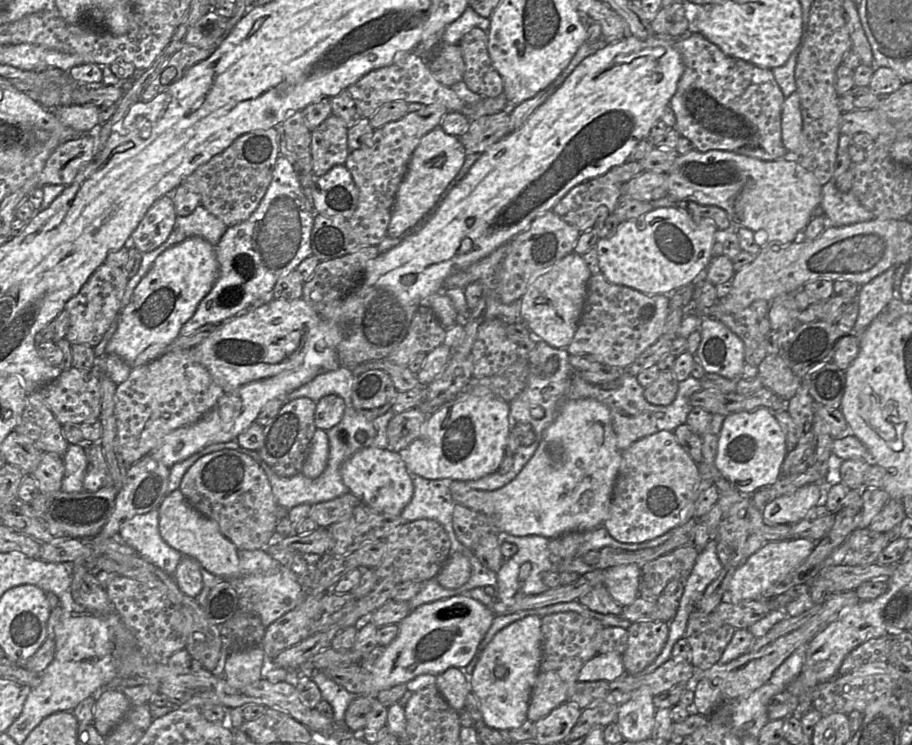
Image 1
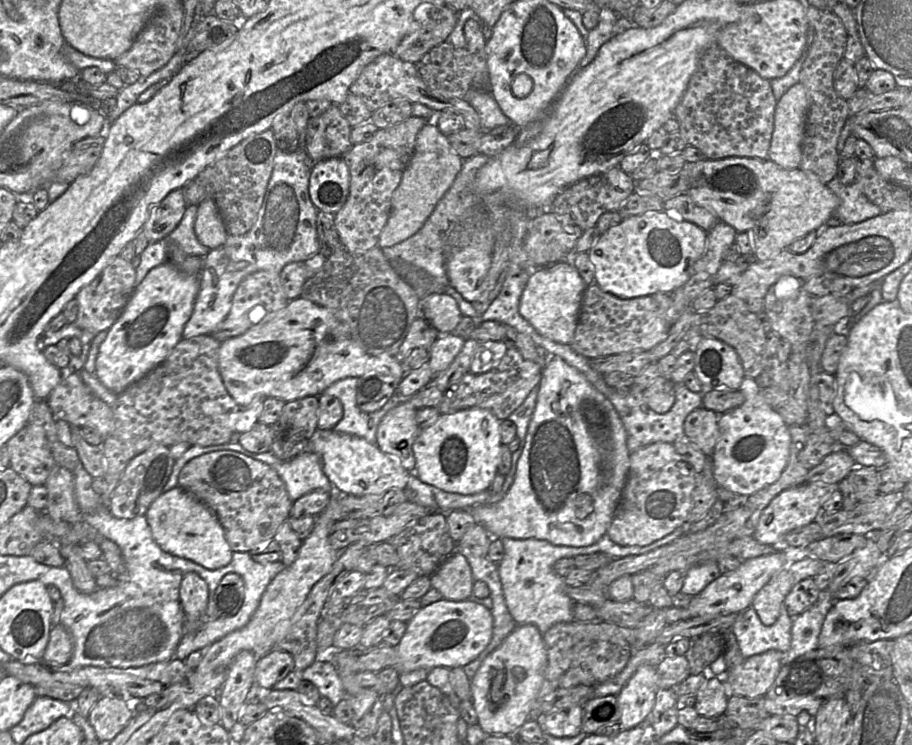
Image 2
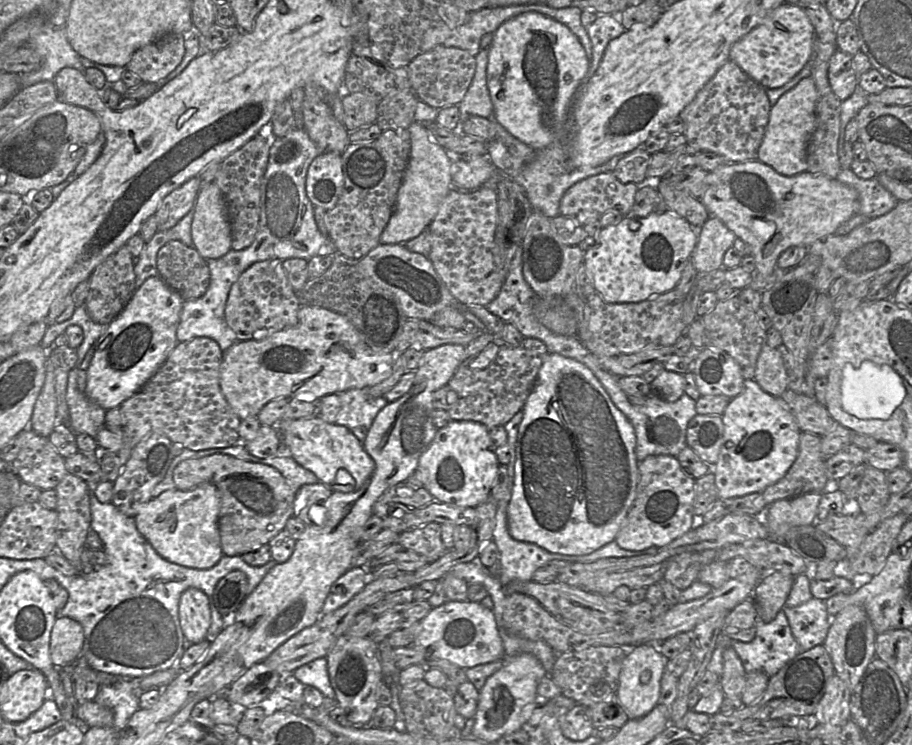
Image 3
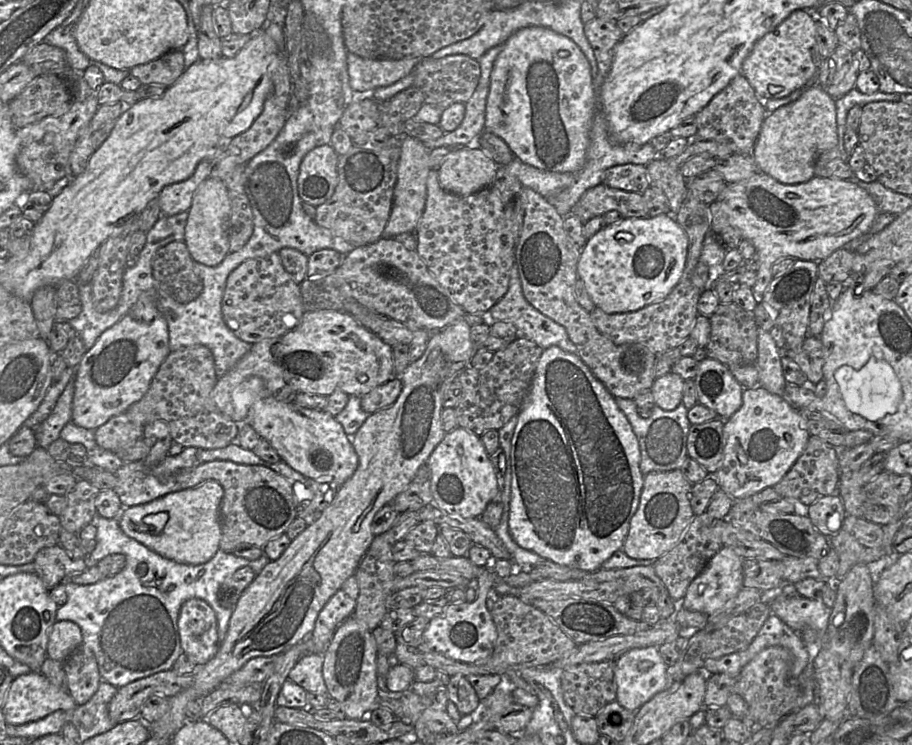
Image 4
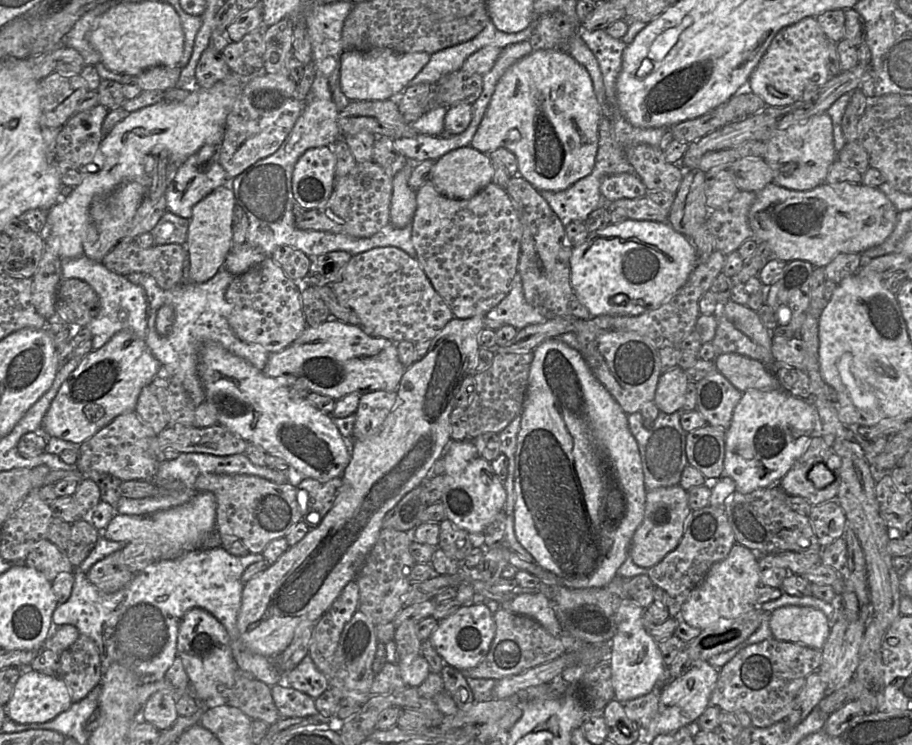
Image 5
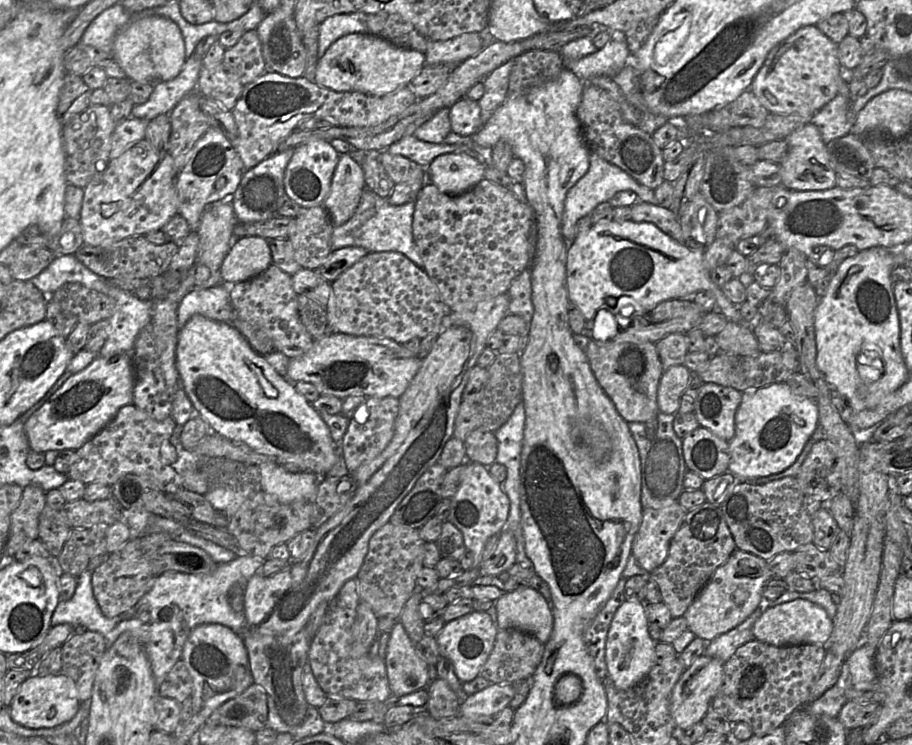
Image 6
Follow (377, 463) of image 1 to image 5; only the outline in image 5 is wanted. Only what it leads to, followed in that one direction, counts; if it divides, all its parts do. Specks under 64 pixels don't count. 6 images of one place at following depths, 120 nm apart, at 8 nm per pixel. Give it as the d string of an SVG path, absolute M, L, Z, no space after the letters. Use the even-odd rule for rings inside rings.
M209 343L203 347L201 363L206 401L215 406L218 424L248 443L258 445L267 454L284 459L296 476L320 482L342 476L351 460L352 441L341 435L332 415L320 411L307 398L294 397L285 382L265 375L262 370L217 343Z

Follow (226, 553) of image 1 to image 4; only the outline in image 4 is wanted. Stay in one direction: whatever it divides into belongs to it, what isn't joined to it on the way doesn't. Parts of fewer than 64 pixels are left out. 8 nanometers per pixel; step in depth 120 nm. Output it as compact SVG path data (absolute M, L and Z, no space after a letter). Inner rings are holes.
M215 480L167 494L147 504L127 507L118 516L122 531L157 554L182 564L208 562L220 549L220 507L224 496Z

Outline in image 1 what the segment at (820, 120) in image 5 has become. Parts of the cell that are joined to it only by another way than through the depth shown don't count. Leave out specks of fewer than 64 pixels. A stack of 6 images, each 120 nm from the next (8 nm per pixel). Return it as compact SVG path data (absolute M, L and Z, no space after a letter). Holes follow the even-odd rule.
M795 91L785 98L781 114L782 143L787 154L797 151L802 132L801 104L798 93Z

